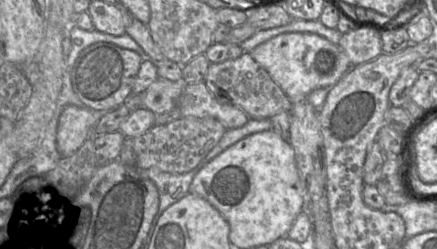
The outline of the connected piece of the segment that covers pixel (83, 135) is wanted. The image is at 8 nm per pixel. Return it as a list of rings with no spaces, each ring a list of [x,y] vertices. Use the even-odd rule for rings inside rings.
[[[68,105],[62,111],[56,136],[61,157],[73,155],[90,138],[92,130],[106,112]]]

